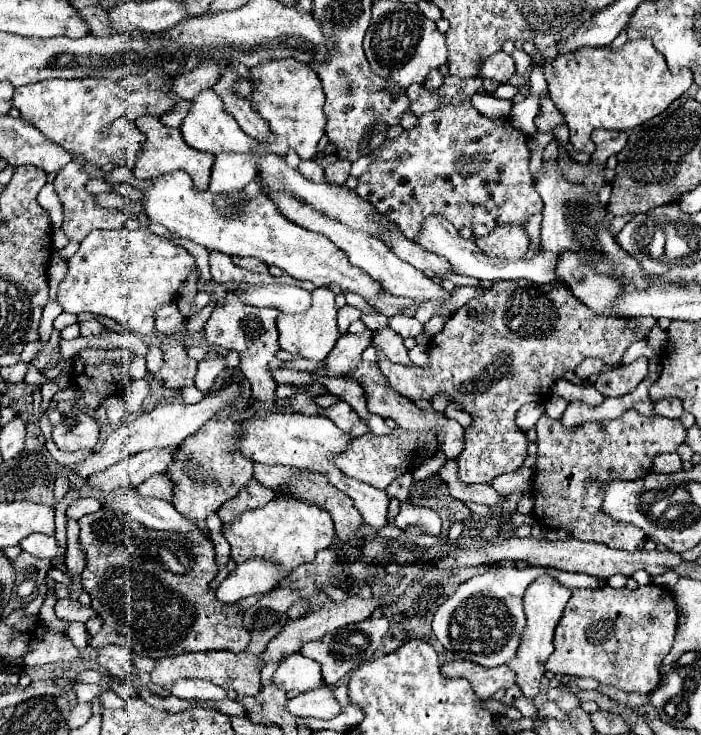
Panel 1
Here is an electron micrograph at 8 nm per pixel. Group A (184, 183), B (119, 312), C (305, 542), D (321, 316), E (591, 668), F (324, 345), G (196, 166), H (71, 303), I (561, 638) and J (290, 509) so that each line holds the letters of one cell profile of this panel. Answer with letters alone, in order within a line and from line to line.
A
B H
C J
D F
E I
G

